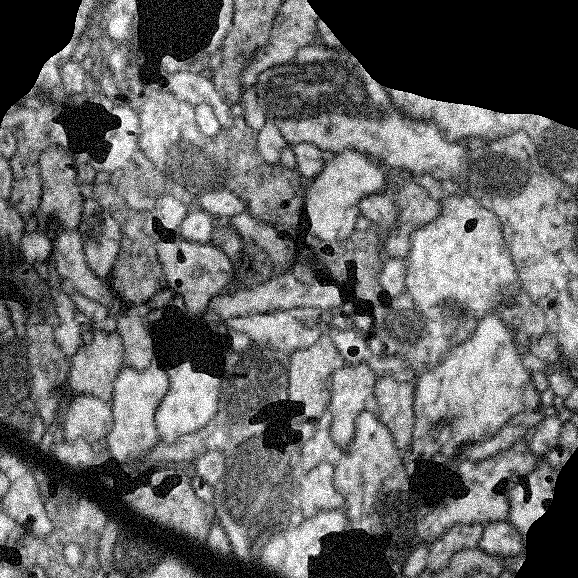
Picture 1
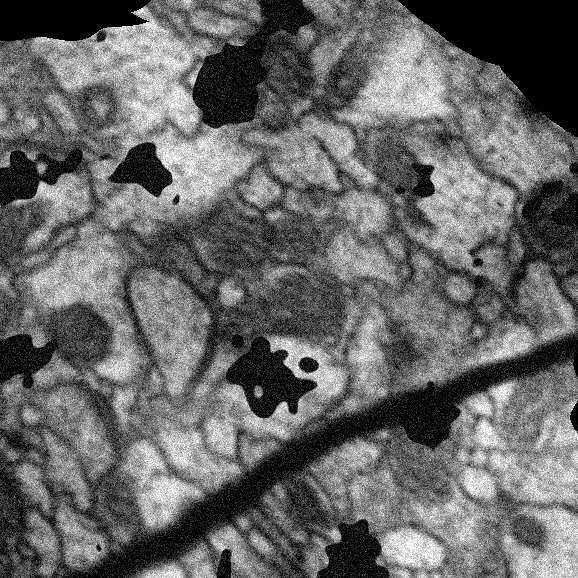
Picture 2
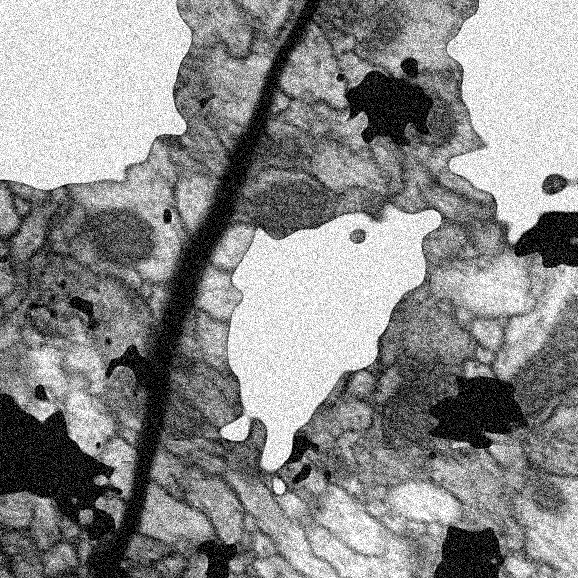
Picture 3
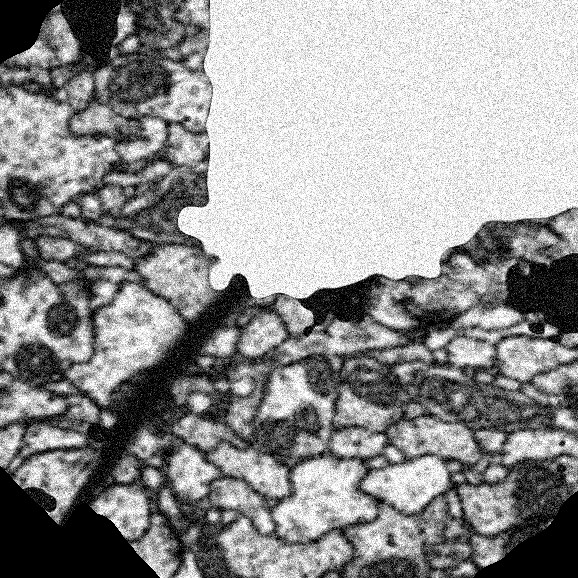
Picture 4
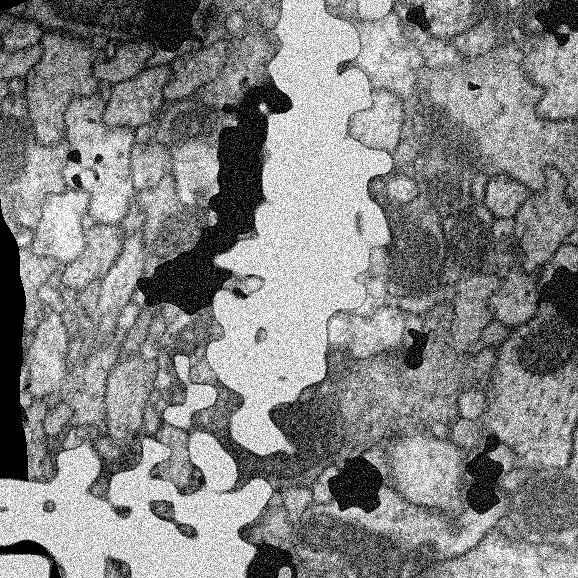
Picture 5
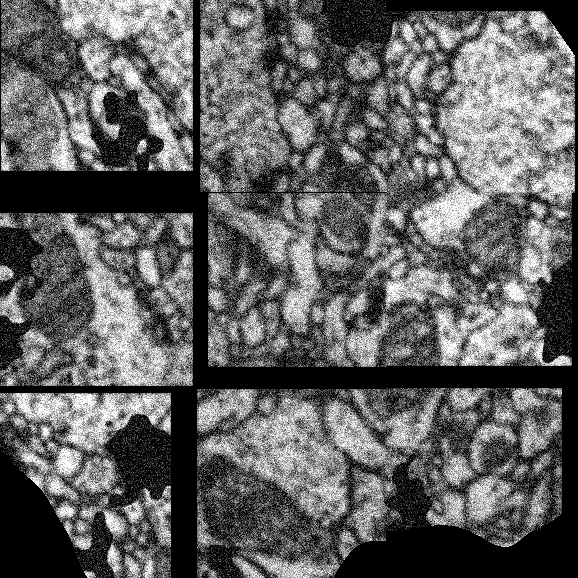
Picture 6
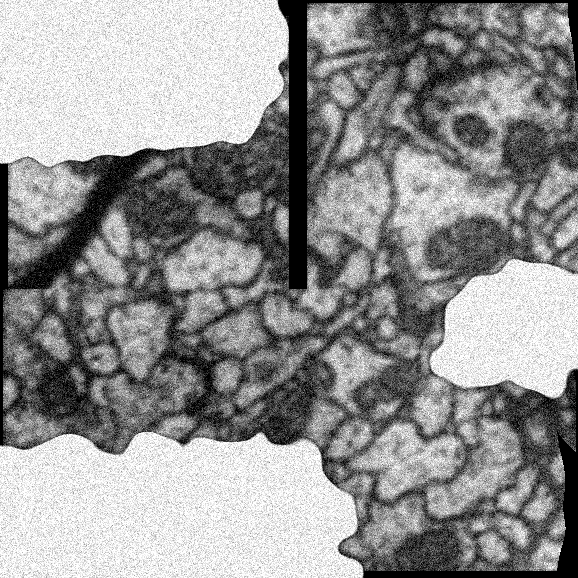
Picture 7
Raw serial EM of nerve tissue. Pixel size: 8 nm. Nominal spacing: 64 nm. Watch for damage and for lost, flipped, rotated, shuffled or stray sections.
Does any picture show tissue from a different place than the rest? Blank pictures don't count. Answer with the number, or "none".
6

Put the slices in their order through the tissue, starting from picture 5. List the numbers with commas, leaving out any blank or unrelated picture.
5, 2, 3, 1, 7, 4

